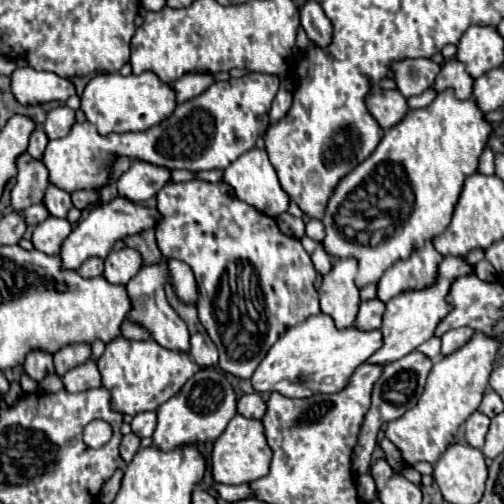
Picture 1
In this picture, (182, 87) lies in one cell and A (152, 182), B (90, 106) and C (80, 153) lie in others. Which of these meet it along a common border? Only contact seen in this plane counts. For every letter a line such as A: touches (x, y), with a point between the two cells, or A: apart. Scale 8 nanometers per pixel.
A: apart
B: touches (175, 94)
C: touches (197, 94)

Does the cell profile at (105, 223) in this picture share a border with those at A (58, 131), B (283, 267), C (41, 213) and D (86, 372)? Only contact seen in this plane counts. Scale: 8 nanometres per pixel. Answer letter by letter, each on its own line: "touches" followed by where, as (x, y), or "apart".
A: apart
B: touches (160, 214)
C: apart
D: apart

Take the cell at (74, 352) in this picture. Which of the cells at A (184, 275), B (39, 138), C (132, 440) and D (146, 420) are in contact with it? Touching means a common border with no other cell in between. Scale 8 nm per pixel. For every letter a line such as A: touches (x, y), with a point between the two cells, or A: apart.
A: apart
B: apart
C: apart
D: apart

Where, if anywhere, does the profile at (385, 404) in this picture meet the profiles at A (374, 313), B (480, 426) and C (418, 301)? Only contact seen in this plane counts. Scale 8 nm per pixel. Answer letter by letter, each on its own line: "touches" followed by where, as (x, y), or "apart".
A: apart
B: apart
C: touches (400, 357)

